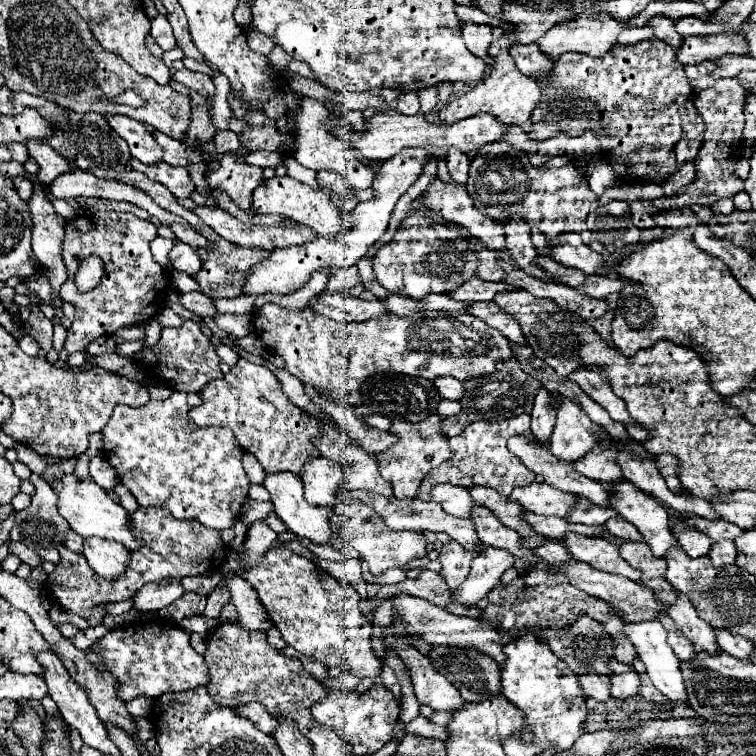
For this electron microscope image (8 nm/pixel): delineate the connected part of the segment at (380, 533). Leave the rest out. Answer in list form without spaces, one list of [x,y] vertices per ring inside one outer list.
[[[360,501],[342,503],[332,509],[330,519],[332,519],[334,533],[364,557],[364,561],[368,563],[368,571],[374,577],[380,577],[390,567],[404,567],[414,559],[426,557],[428,553],[428,541],[424,533],[390,529],[384,523],[384,519],[380,519],[380,515],[376,515],[376,511],[372,511],[372,507],[368,507],[366,503],[360,503]]]

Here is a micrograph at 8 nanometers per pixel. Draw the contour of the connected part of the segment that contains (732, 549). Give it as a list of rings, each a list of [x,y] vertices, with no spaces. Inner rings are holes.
[[[720,541],[720,543],[712,543],[708,557],[712,559],[714,567],[722,567],[722,565],[730,565],[736,563],[736,545],[732,541]]]

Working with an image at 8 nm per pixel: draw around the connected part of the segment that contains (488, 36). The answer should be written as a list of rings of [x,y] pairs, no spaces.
[[[462,21],[462,37],[466,41],[466,47],[484,59],[486,63],[492,63],[492,55],[488,53],[490,43],[492,43],[492,27],[488,25],[476,25],[472,21]]]

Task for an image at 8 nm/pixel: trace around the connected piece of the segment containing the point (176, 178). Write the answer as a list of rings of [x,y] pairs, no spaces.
[[[132,159],[132,167],[140,173],[146,173],[154,181],[166,185],[174,195],[178,197],[190,197],[194,193],[194,183],[190,181],[190,175],[182,167],[172,167],[168,163],[158,163],[158,165],[144,165],[136,159]]]

